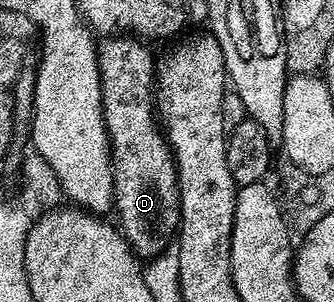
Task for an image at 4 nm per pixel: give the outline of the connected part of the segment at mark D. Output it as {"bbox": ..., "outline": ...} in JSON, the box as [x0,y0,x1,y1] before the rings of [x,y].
{"bbox":[99,35,180,254],"outline":[[[108,35],[99,42],[100,82],[104,96],[104,122],[108,142],[112,145],[112,178],[114,179],[114,213],[120,216],[118,228],[137,254],[163,253],[177,236],[180,227],[180,180],[176,174],[176,158],[168,138],[158,128],[154,108],[156,61],[143,40],[132,35]]]}

